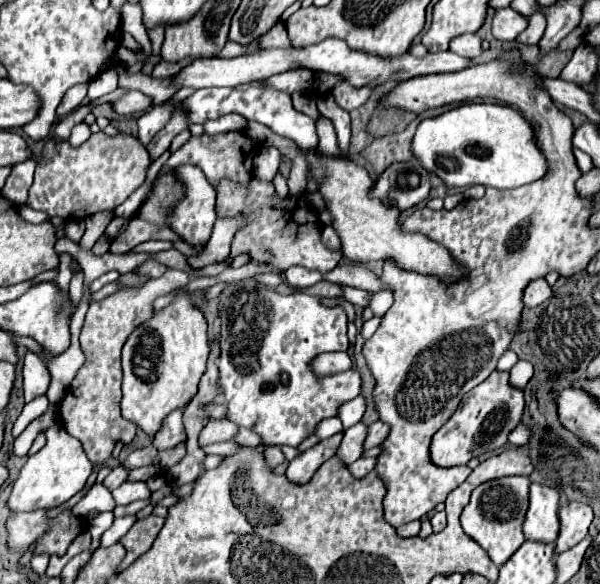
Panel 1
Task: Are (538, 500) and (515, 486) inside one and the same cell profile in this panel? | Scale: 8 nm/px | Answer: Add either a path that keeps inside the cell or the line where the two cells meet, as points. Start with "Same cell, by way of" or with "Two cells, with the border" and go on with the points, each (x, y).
Two cells, with the border (526, 540), (522, 530), (522, 524), (524, 523), (525, 515), (529, 506), (528, 496), (530, 491), (530, 482)

